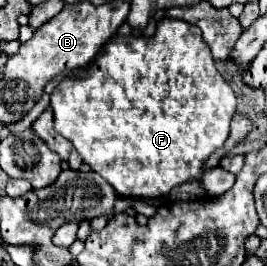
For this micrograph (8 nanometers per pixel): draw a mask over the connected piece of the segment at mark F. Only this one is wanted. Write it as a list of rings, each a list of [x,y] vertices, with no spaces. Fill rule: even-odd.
[[[165,17],[157,23],[157,31],[153,37],[143,37],[143,35],[129,35],[129,37],[121,37],[121,35],[113,35],[105,47],[101,49],[101,53],[95,57],[95,63],[89,65],[81,75],[73,75],[73,77],[65,77],[51,93],[51,109],[53,109],[53,121],[55,121],[55,131],[63,137],[67,137],[73,147],[79,151],[79,155],[83,157],[83,161],[95,171],[99,173],[105,181],[109,181],[109,185],[119,191],[121,195],[143,195],[143,197],[163,197],[167,195],[175,185],[181,185],[193,177],[199,177],[199,171],[203,167],[203,161],[219,147],[223,147],[223,143],[229,137],[229,123],[235,115],[237,109],[237,99],[233,95],[233,89],[229,87],[229,83],[219,75],[219,71],[213,65],[213,57],[211,51],[207,47],[207,43],[201,37],[201,31],[195,25],[189,25],[185,21],[179,19],[171,19]]]

